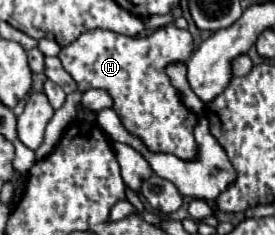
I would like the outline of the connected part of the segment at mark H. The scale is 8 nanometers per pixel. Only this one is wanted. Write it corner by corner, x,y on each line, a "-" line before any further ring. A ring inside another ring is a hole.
170,23
142,37
92,29
82,33
74,43
62,47
58,59
76,81
78,91
108,91
114,101
112,109
120,117
124,129
142,139
148,151
170,153
182,161
194,161
198,157
198,143
194,141
196,115
186,109
178,89
170,85
164,71
170,61
188,61
192,51
192,35
186,29
178,29
174,23

